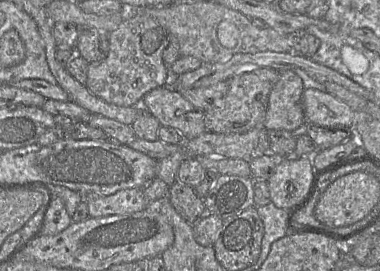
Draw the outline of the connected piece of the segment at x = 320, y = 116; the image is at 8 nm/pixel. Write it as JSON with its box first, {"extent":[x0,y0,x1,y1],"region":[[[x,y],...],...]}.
{"extent":[302,88,354,128],"region":[[[304,88],[302,107],[307,124],[349,128],[354,120],[354,111],[346,103],[316,88]]]}

